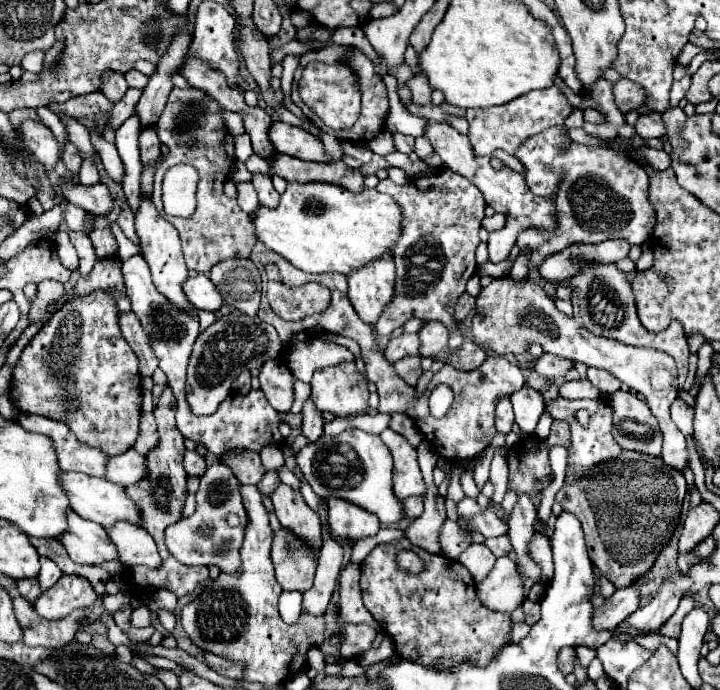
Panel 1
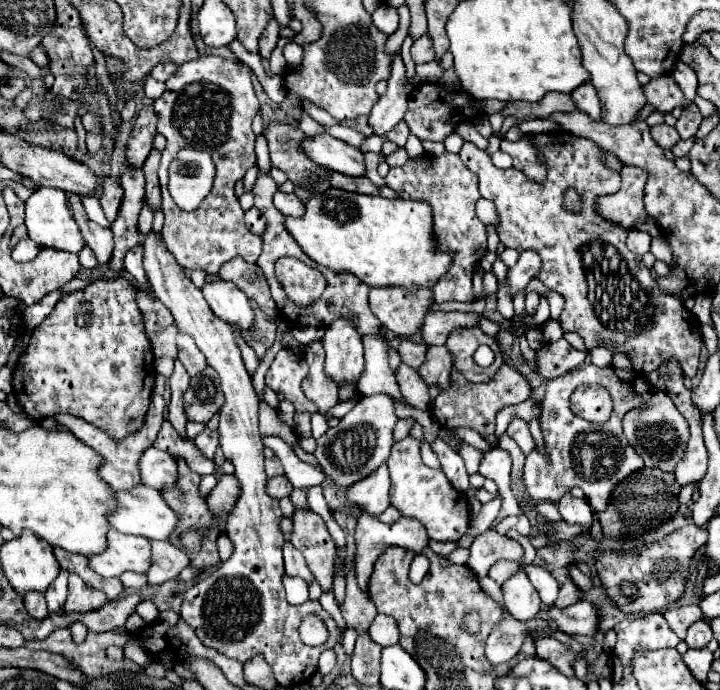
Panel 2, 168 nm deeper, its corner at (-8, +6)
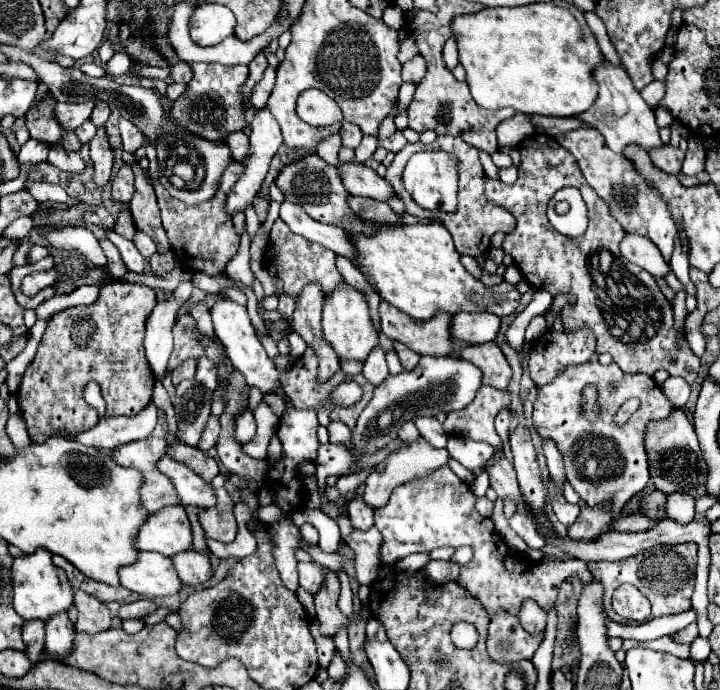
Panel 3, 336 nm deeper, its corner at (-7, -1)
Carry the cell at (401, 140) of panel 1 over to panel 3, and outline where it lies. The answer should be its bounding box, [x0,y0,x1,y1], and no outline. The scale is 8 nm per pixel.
[382,131,406,153]

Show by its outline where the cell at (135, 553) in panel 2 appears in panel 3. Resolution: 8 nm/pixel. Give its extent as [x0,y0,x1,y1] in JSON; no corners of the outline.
[118,551,182,599]

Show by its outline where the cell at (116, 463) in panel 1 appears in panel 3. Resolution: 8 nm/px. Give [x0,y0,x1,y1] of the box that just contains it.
[156,457,216,507]

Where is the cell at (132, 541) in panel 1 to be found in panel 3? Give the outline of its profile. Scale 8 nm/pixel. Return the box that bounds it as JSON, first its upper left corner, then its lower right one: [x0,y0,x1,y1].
[172,551,212,585]

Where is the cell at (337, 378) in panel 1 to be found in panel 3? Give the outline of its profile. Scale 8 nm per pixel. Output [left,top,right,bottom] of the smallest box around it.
[322,283,378,361]

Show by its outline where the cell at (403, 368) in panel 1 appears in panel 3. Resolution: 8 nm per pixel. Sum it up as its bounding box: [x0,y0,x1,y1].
[394,341,420,371]

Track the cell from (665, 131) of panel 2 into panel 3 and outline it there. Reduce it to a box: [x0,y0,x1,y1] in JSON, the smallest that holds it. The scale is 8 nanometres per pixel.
[650,145,684,175]

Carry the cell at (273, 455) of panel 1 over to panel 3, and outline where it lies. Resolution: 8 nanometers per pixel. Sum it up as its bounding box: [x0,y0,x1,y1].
[236,411,256,443]

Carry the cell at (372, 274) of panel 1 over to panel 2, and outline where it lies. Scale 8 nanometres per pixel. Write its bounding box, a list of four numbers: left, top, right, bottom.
[369,288,435,338]

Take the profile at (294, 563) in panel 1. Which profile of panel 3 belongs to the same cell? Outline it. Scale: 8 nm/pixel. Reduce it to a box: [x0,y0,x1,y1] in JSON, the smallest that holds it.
[298,563,322,595]

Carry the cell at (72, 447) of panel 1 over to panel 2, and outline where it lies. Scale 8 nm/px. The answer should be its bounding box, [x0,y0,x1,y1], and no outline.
[55,394,165,492]

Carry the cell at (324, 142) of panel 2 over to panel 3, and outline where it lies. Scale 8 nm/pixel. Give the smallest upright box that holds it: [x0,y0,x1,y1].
[336,161,394,201]

